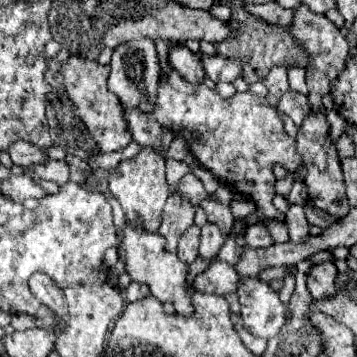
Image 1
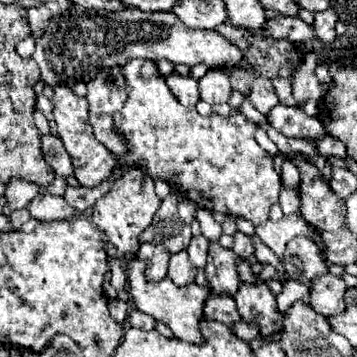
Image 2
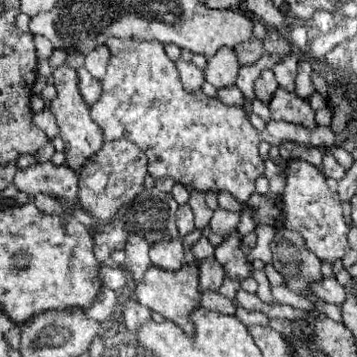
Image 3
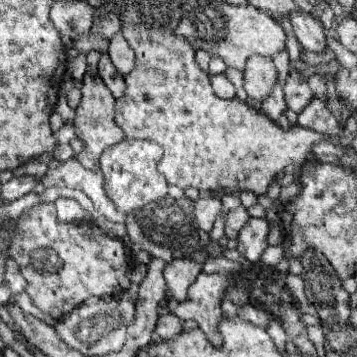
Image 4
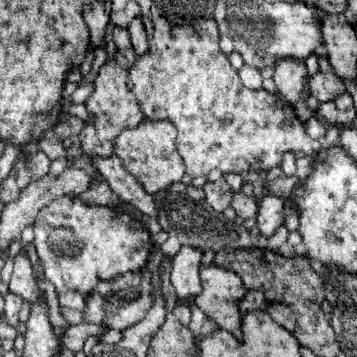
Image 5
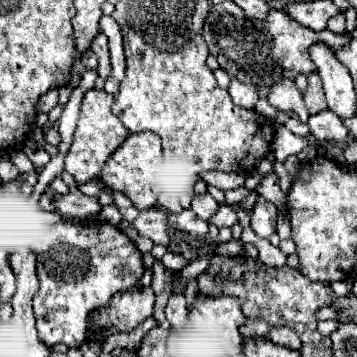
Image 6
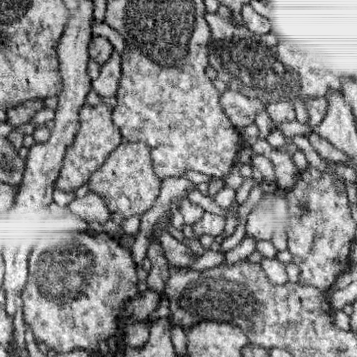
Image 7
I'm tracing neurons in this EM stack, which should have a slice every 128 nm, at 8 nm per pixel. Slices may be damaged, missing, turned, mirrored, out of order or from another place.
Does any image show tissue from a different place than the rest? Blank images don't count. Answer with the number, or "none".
none

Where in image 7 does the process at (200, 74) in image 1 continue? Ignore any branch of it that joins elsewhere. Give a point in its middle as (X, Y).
(242, 111)

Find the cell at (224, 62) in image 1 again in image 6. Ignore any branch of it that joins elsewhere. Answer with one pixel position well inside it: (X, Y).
(284, 96)

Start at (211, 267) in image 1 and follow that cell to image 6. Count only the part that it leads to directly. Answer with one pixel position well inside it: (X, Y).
(283, 336)

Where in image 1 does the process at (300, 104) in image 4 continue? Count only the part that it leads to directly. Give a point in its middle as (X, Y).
(277, 82)

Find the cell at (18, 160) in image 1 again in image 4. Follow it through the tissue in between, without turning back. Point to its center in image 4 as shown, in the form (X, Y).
(13, 190)

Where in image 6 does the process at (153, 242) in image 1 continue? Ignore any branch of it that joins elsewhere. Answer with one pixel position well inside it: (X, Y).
(220, 318)

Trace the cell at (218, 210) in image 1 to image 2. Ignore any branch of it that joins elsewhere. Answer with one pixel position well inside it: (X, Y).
(222, 271)

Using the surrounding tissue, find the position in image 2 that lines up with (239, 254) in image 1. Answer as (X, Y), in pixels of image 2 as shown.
(233, 270)

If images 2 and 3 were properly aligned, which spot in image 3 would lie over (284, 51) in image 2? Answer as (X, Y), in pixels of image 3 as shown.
(280, 33)

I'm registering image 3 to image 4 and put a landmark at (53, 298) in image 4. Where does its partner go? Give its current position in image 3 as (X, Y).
(34, 299)

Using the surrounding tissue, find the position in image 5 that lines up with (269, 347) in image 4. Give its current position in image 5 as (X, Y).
(278, 334)

